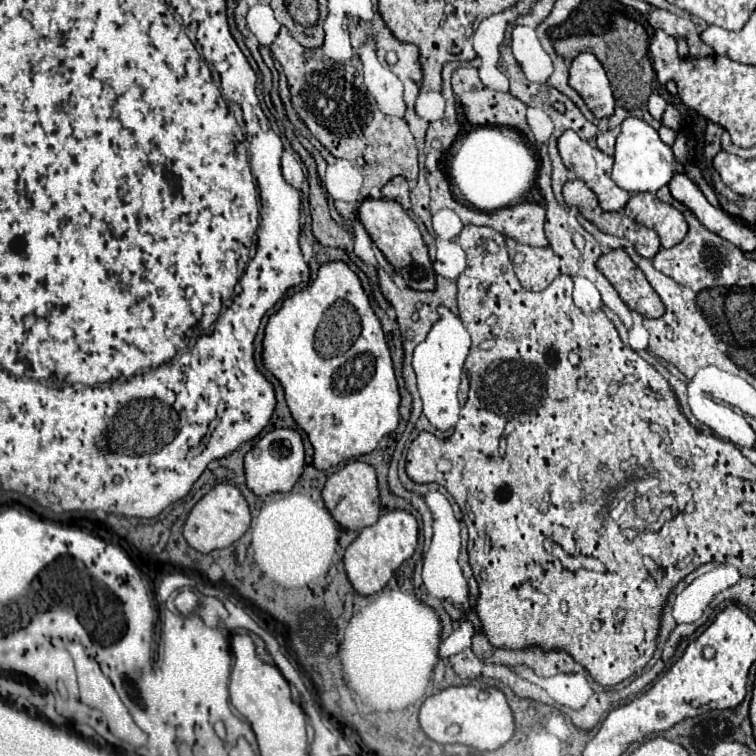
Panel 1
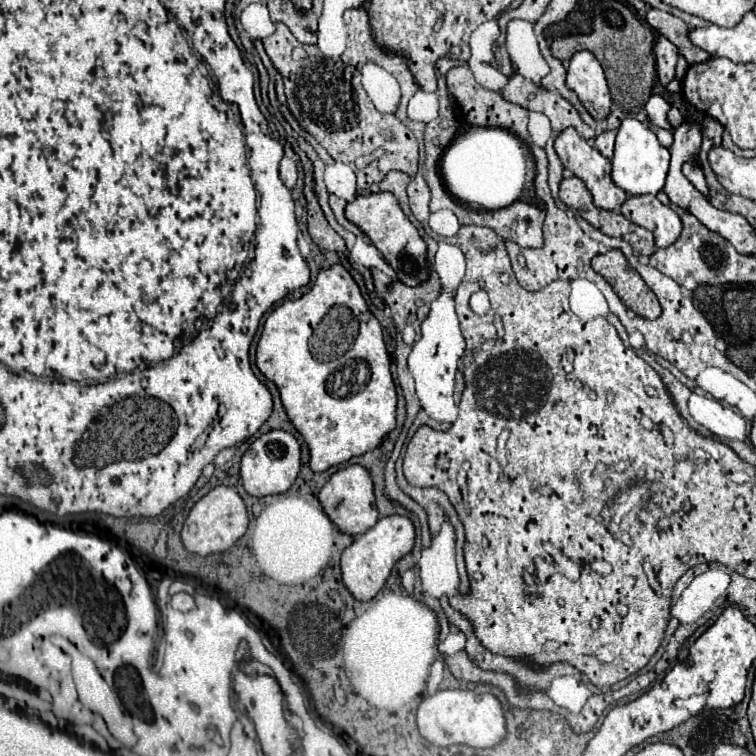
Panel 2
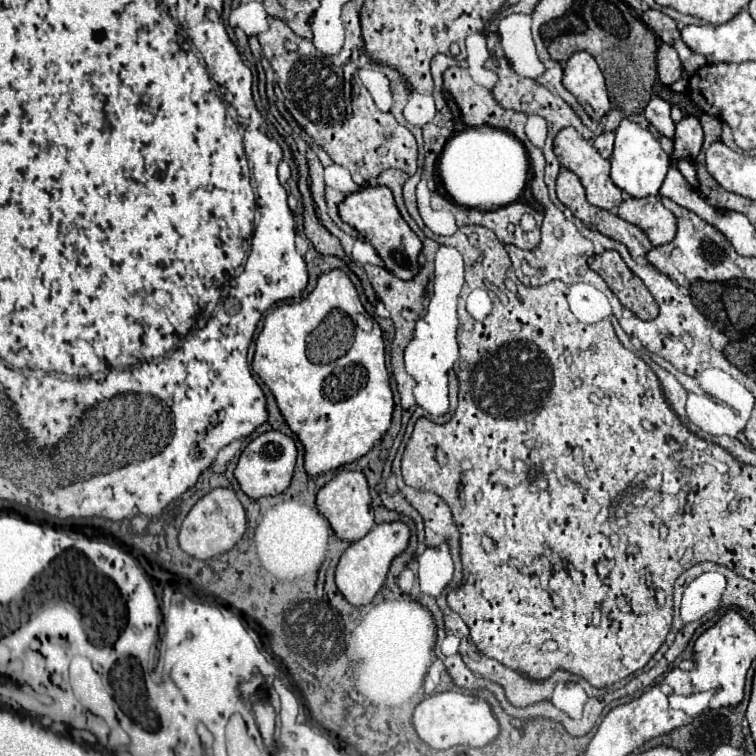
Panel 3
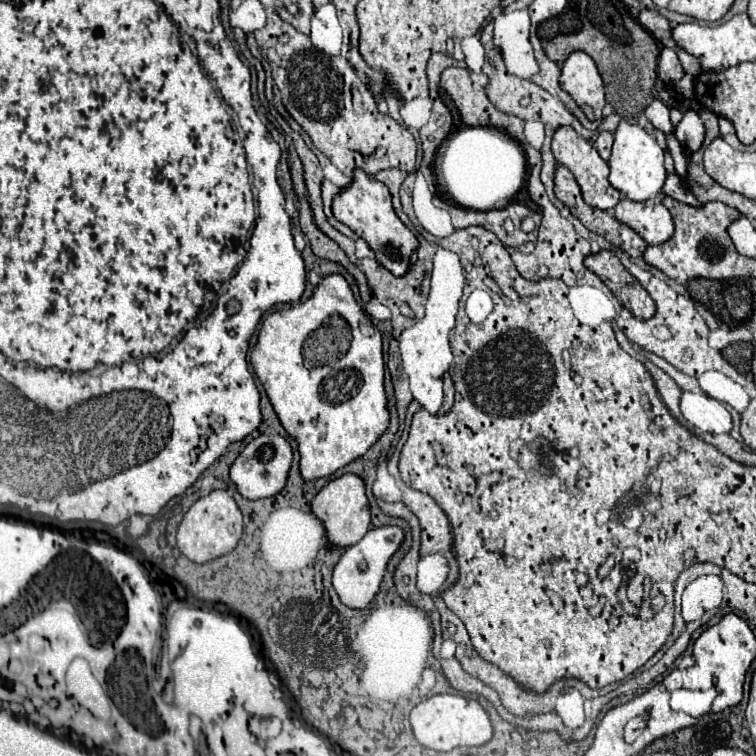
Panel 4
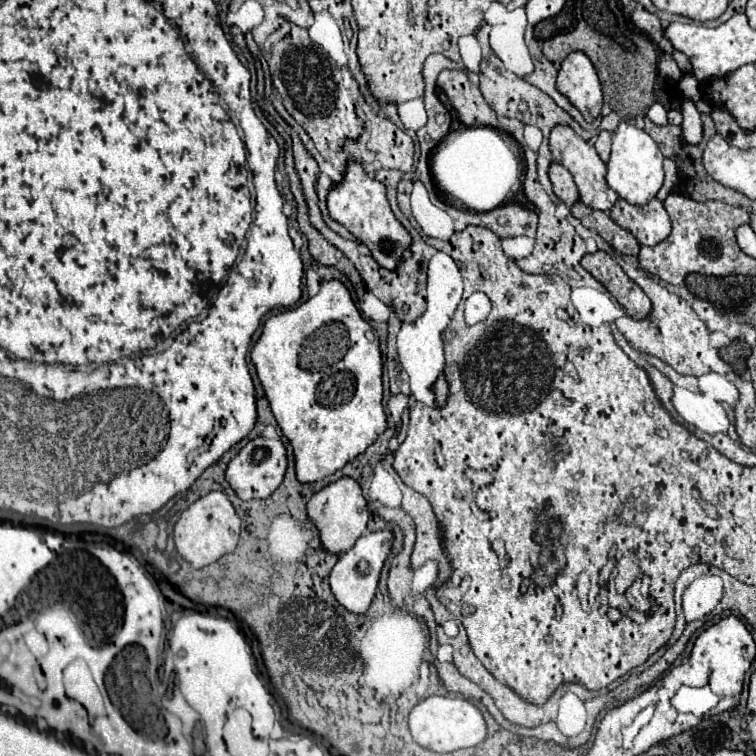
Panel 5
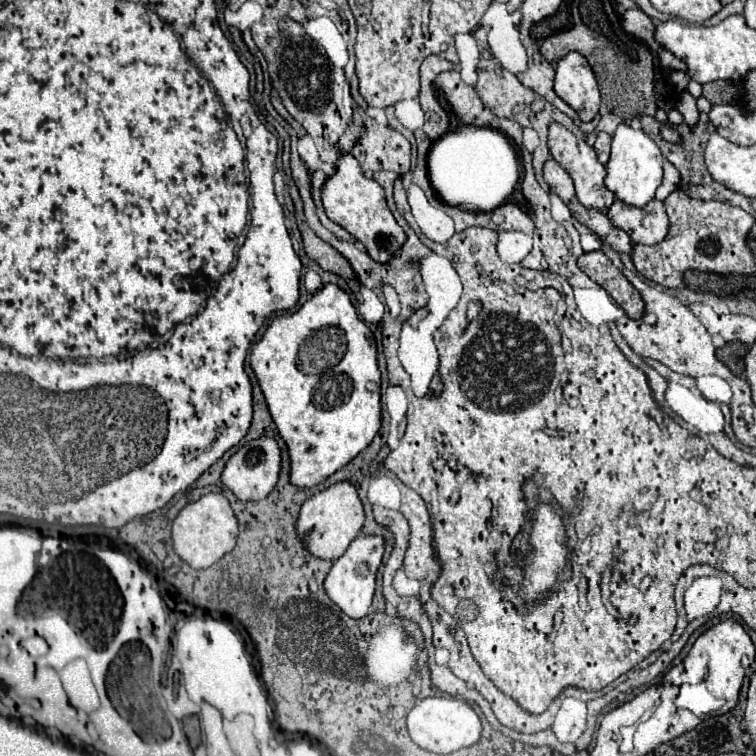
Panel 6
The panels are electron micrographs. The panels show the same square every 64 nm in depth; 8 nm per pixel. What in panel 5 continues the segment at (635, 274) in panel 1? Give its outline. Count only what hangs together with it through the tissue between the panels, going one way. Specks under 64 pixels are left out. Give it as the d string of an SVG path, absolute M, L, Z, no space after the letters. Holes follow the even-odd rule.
M598 250L596 254L586 254L582 258L582 266L606 286L606 290L632 318L644 318L648 316L648 312L652 312L652 302L648 300L644 290L626 276L626 272L608 252Z

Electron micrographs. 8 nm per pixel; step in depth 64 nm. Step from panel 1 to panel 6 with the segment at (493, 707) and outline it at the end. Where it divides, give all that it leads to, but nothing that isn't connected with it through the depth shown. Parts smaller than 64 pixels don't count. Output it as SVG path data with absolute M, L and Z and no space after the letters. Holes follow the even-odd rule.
M432 696L420 700L408 714L408 732L410 738L424 750L436 752L436 754L450 754L460 748L472 746L482 736L482 722L478 714L472 710L470 704L466 704L460 698L454 696Z

